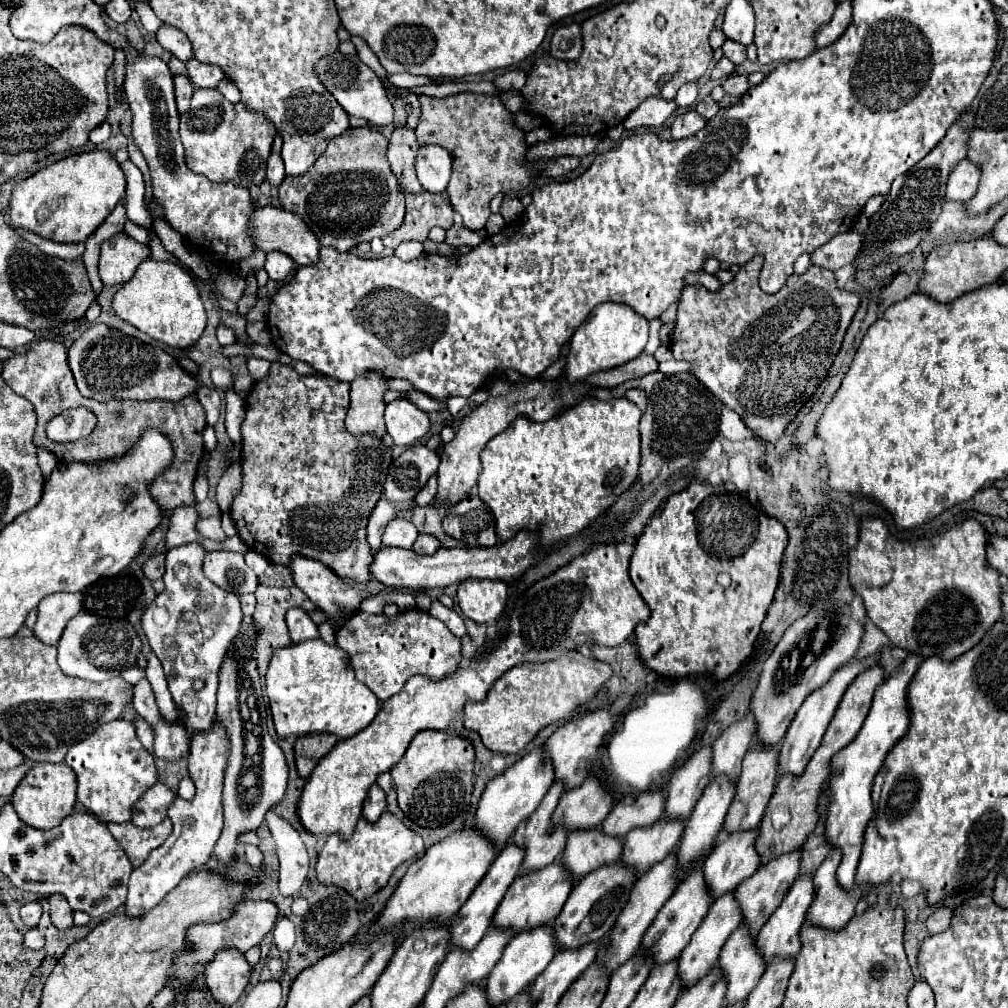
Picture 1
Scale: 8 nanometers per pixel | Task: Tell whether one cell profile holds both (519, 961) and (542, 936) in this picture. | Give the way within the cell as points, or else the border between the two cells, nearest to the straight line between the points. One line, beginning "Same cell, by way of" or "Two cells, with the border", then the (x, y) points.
Same cell, by way of (532, 950)

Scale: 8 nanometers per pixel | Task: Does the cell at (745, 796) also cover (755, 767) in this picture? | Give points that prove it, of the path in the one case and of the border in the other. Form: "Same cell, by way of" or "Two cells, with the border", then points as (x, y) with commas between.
Same cell, by way of (745, 787)

